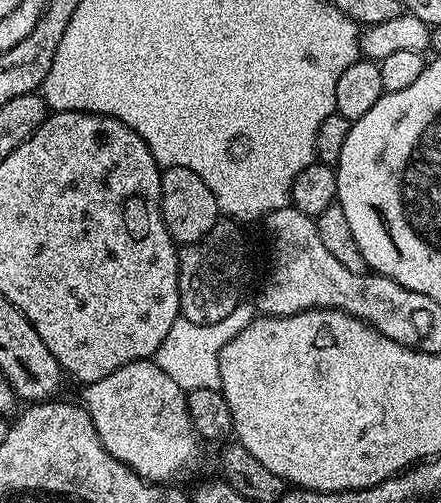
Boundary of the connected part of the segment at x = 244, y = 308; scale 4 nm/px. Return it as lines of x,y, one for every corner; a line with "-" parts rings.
244,301
239,303
224,320
214,322
211,326
197,325
196,322
182,317
175,319
164,341
154,353
154,362
183,390
220,388
220,351
233,337
252,323
258,311
258,306
254,302

